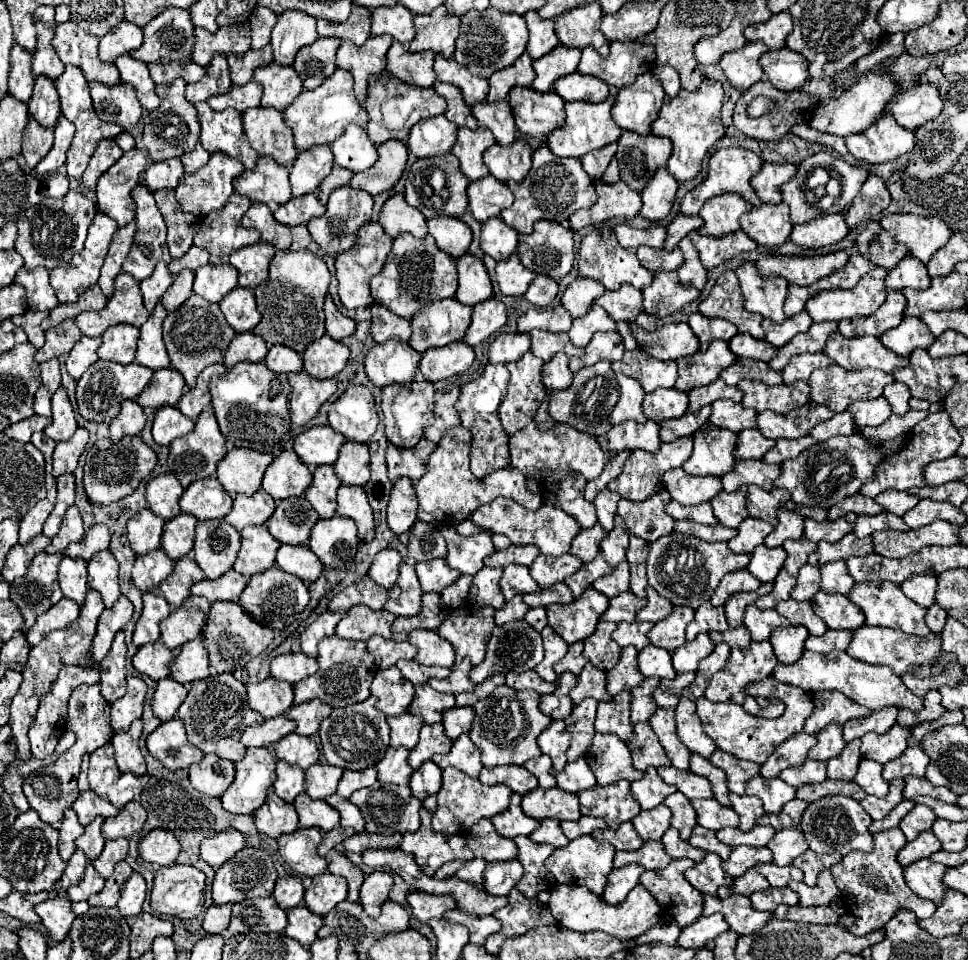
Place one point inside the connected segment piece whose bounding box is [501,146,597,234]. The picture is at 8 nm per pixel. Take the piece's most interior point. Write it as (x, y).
(554, 188)

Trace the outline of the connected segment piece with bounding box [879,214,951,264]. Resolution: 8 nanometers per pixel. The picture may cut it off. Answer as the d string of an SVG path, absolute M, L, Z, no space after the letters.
M887 214L879 220L879 224L897 236L903 244L907 244L909 254L919 258L923 264L929 262L935 250L947 244L951 238L951 230L937 218L925 218L915 214Z

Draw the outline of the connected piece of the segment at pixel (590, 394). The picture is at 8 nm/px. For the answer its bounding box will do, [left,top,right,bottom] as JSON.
[549,360,647,436]

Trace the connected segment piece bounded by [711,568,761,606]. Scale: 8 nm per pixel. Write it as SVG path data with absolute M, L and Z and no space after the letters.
M747 568L729 572L729 574L725 574L725 576L721 578L719 586L715 588L715 594L711 596L711 604L713 604L713 606L723 606L725 600L727 600L733 592L757 590L759 584L761 584L761 582L759 582L755 576L751 576Z

